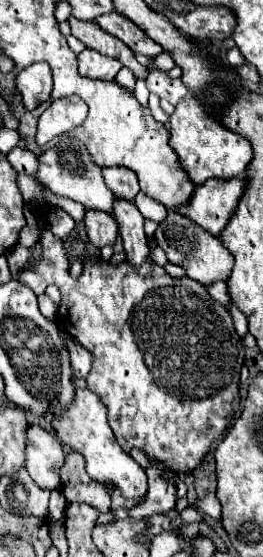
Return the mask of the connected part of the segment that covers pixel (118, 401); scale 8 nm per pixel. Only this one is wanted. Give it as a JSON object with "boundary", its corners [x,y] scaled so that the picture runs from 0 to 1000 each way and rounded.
{"boundary":[[[160,415],[152,422],[152,440],[160,440],[160,461],[114,476],[106,483],[91,483],[76,494],[68,494],[68,504],[106,512],[129,526],[148,531],[163,528],[190,512],[190,508],[213,508],[221,519],[228,519],[228,530],[236,530],[236,540],[221,548],[221,566],[213,566],[213,576],[228,583],[236,594],[251,594],[274,609],[289,609],[327,630],[350,634],[350,662],[327,677],[327,688],[335,688],[335,698],[373,706],[388,724],[411,731],[411,756],[418,756],[418,767],[433,774],[433,785],[449,792],[449,799],[494,813],[502,806],[532,806],[540,813],[555,813],[563,820],[639,835],[646,842],[662,842],[669,849],[722,849],[730,842],[745,842],[776,817],[791,813],[798,799],[867,770],[875,763],[875,741],[859,738],[890,738],[882,734],[882,724],[890,716],[905,716],[905,680],[913,680],[913,662],[920,662],[920,652],[928,652],[928,619],[920,619],[920,609],[913,601],[897,598],[890,591],[890,580],[882,580],[882,569],[867,562],[867,555],[814,540],[783,515],[753,504],[730,504],[722,497],[700,497],[700,501],[662,501],[646,497],[624,479],[578,472],[578,465],[563,461],[548,469],[548,476],[532,479],[510,479],[510,476],[487,476],[487,472],[449,472],[449,476],[426,476],[418,469],[395,469],[395,465],[373,465],[373,461],[327,461],[319,465],[319,483],[297,497],[274,497],[266,494],[266,469],[259,469],[259,451],[243,443],[243,433],[228,433],[221,425],[205,425],[190,415]]]}

